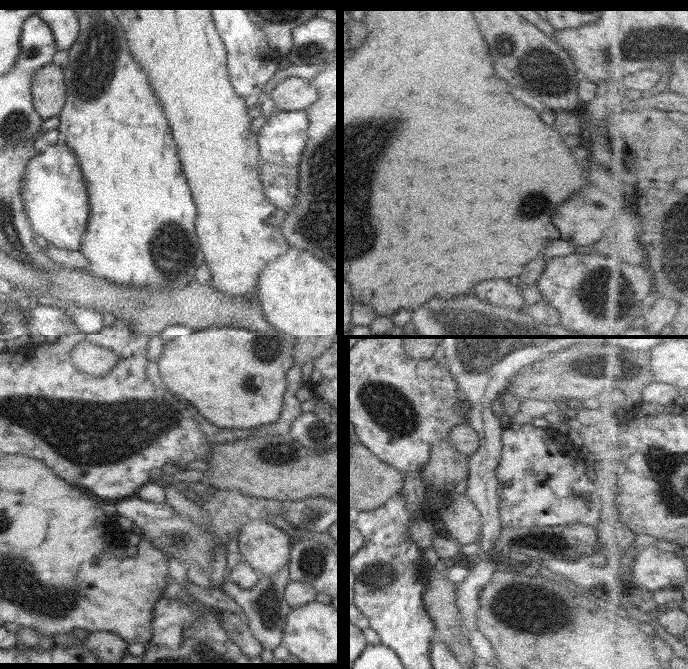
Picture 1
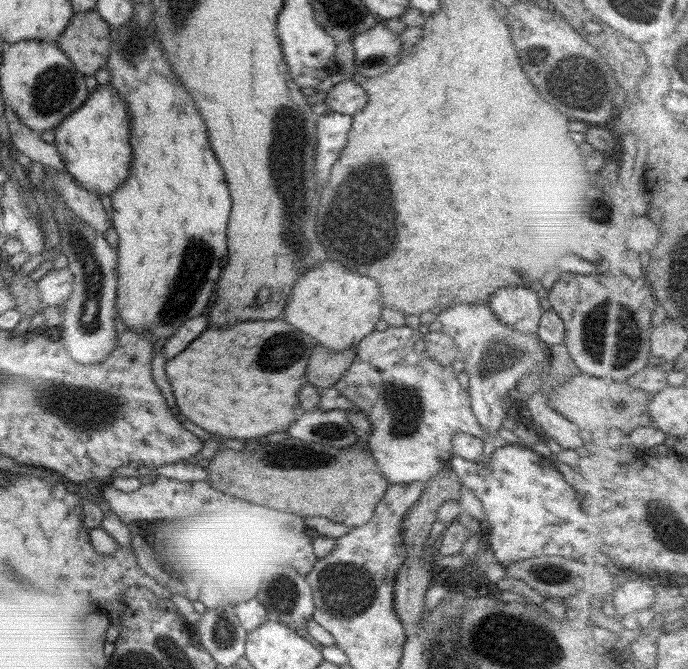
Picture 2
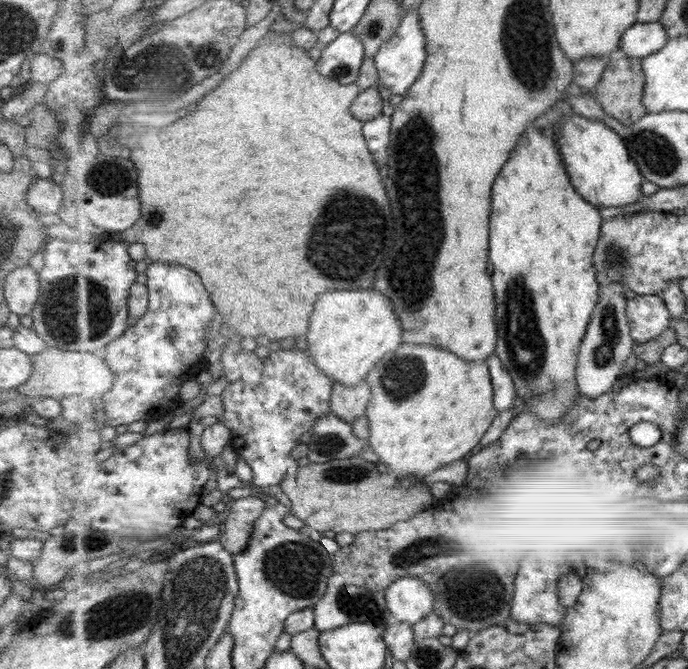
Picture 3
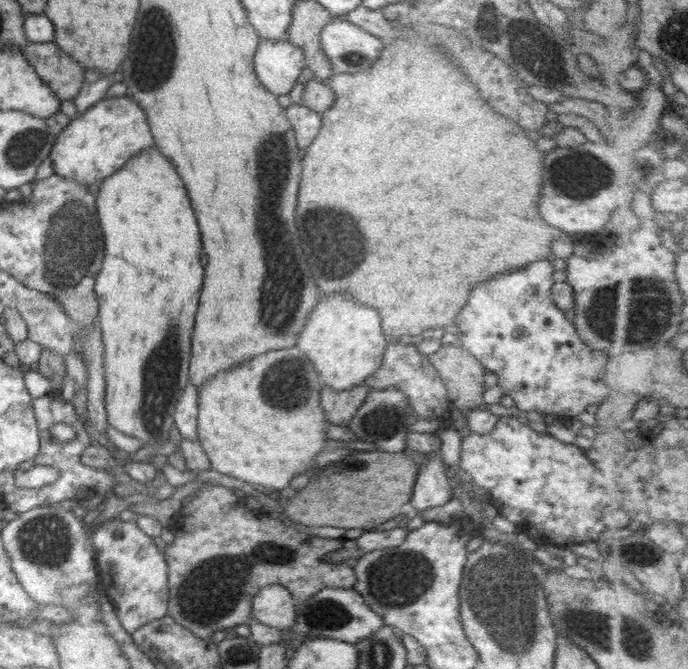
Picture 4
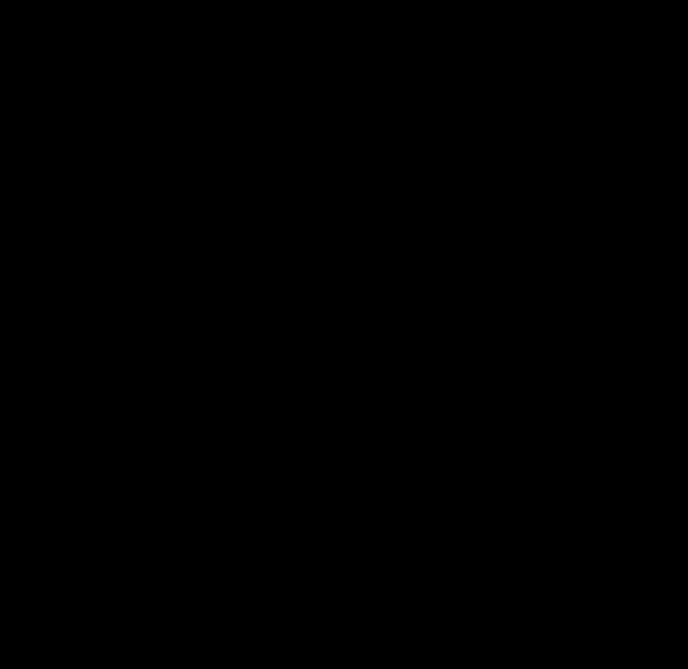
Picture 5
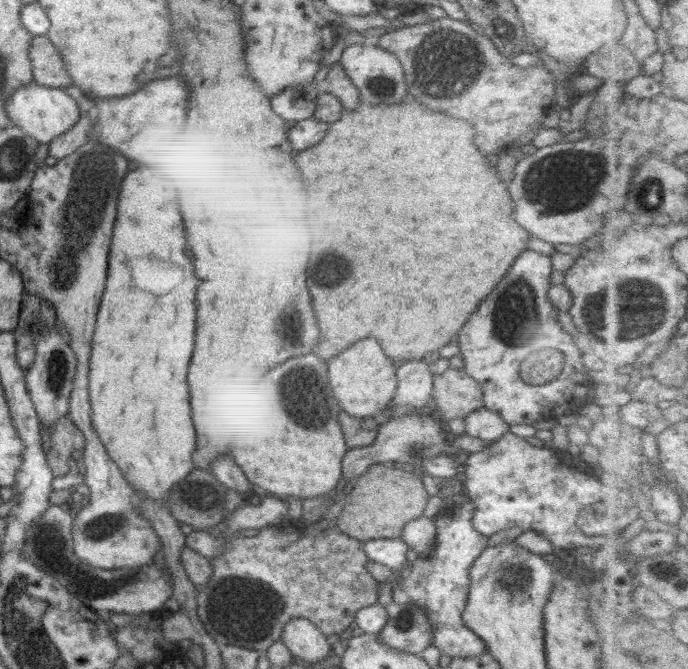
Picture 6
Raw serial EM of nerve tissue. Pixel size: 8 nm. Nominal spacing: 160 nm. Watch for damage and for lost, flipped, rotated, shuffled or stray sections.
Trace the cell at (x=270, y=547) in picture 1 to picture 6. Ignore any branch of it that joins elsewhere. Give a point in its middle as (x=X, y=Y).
(x=301, y=637)

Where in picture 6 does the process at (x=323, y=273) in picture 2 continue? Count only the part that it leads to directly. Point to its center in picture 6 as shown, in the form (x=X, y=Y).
(x=363, y=381)

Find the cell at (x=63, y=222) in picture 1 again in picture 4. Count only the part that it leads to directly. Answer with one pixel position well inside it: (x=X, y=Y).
(x=91, y=147)

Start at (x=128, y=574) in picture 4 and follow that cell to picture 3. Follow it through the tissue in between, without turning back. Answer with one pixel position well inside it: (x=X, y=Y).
(x=535, y=600)

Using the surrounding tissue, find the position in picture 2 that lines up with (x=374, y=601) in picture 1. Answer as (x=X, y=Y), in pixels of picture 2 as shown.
(x=332, y=610)

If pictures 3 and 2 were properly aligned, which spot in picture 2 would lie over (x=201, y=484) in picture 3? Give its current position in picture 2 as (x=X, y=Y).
(x=472, y=504)

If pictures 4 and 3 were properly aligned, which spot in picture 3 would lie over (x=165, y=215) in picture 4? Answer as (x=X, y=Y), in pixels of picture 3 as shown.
(x=525, y=224)

